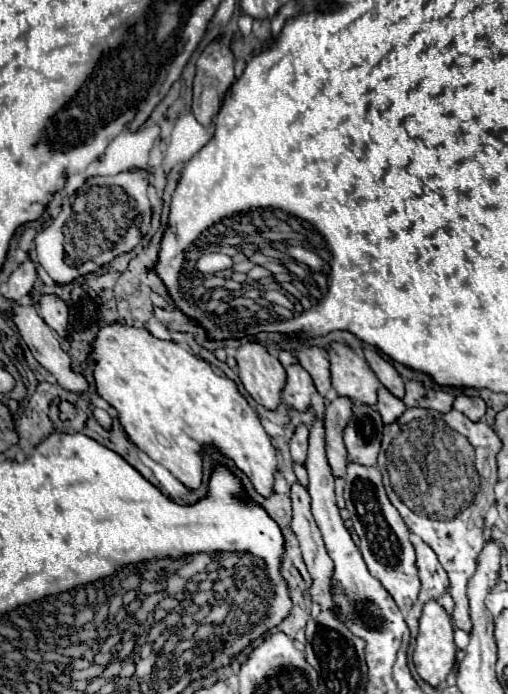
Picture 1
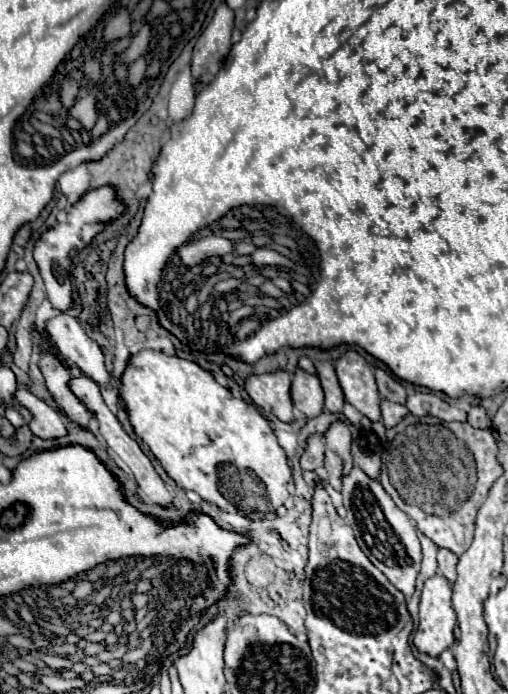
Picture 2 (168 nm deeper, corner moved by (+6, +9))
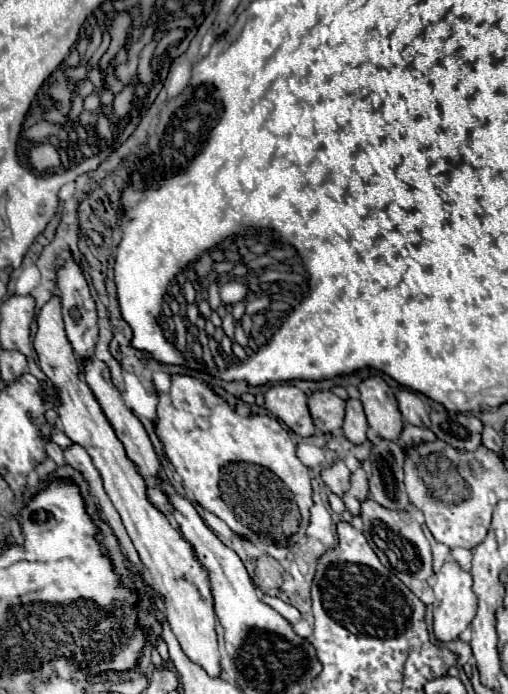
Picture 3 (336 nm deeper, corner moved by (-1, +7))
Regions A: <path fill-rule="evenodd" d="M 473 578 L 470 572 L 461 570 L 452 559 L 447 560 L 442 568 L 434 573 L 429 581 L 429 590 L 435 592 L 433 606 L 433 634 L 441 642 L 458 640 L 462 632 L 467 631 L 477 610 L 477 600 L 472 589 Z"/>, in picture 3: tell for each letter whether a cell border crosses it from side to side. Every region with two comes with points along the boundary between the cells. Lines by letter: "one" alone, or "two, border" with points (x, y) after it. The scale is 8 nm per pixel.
A: one

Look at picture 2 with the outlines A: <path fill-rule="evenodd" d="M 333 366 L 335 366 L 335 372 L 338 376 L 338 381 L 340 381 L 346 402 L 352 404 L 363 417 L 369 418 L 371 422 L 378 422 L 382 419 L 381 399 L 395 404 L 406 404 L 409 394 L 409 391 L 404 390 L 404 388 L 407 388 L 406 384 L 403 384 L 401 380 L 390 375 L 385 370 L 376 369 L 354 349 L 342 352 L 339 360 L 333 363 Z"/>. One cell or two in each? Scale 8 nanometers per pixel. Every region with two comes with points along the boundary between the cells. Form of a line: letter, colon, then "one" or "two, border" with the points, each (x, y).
A: two, border (375, 368), (374, 379), (381, 398)

